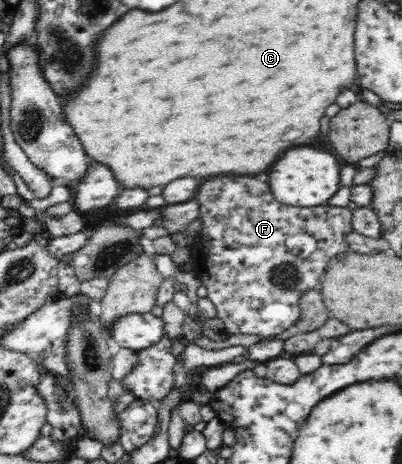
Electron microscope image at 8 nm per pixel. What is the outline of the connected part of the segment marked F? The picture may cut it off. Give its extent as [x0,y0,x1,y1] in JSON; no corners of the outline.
[193,176,353,336]

